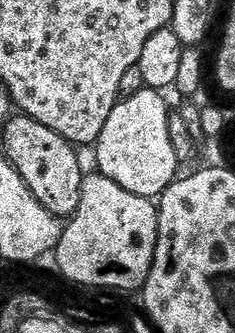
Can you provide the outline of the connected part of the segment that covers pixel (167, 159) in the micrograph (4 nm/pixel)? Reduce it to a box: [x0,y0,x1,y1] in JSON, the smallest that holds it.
[94,88,178,200]

